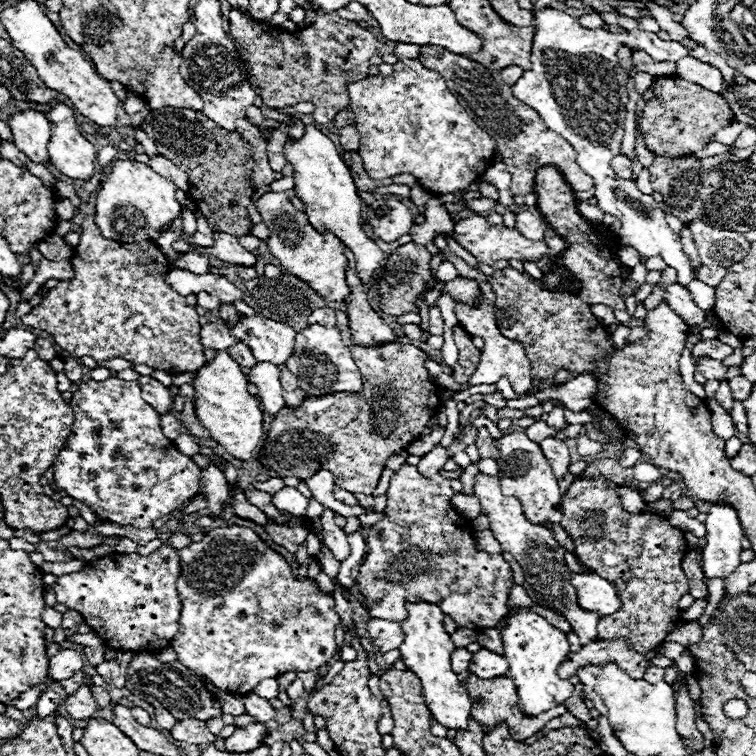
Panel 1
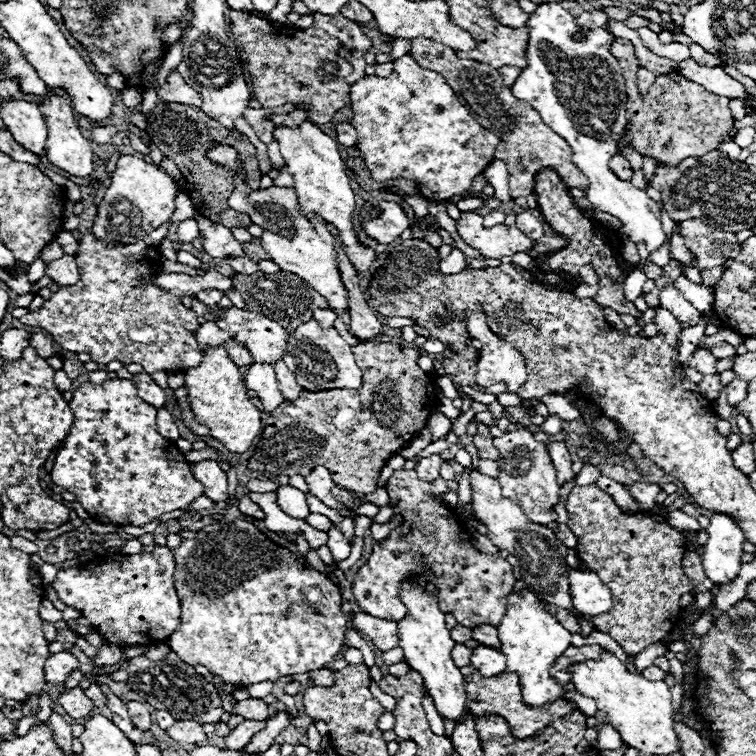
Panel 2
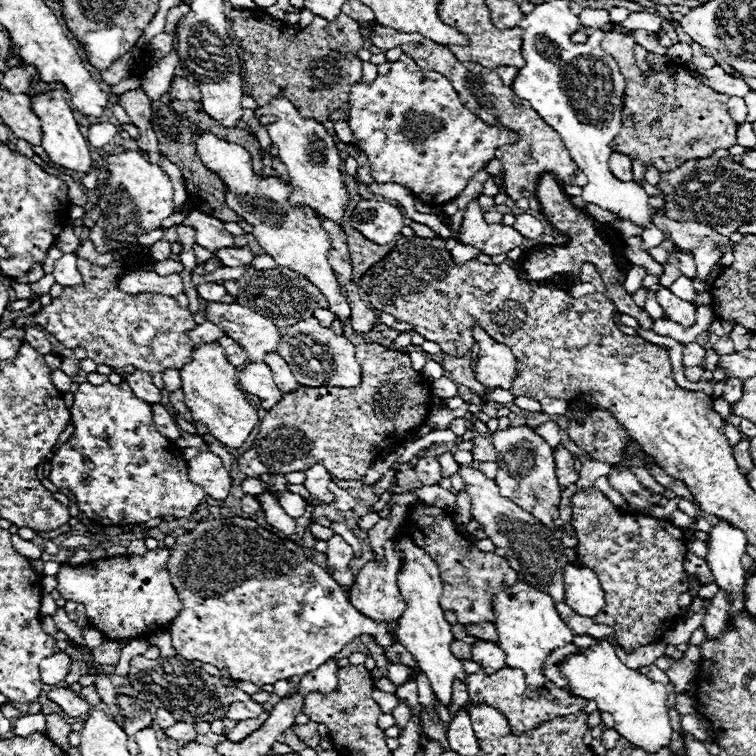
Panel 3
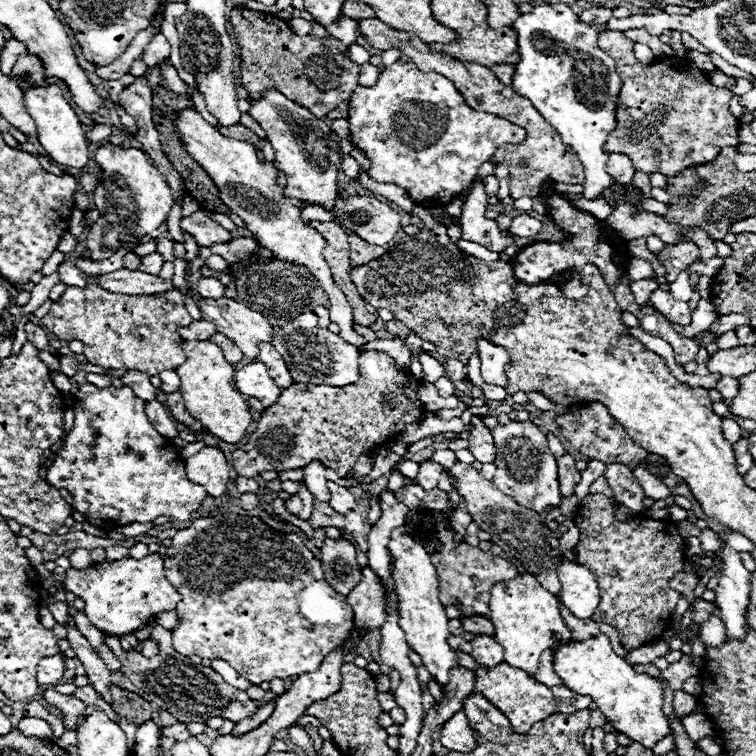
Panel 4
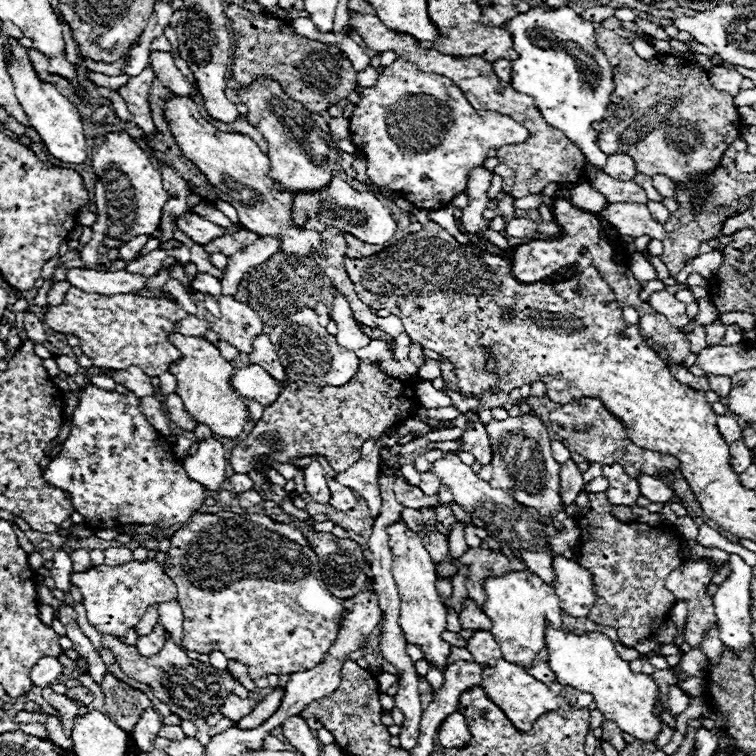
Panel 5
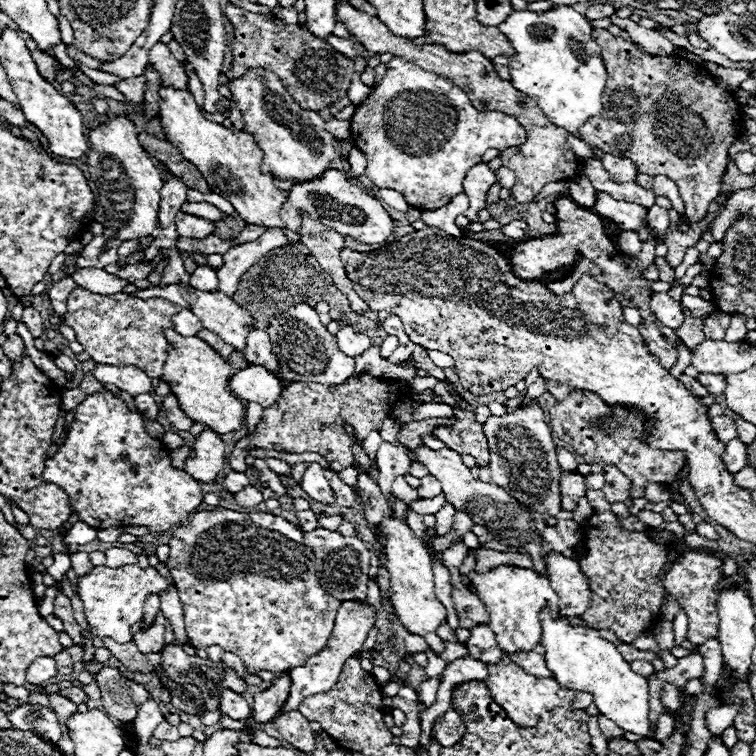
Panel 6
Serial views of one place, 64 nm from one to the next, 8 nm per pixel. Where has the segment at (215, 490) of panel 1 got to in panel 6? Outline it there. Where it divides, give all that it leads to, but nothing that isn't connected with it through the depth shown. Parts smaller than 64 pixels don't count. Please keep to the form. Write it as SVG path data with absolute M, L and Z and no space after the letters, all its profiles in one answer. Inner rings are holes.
M204 428L194 440L194 460L188 460L184 470L194 480L214 482L224 466L224 446L224 440L216 432Z

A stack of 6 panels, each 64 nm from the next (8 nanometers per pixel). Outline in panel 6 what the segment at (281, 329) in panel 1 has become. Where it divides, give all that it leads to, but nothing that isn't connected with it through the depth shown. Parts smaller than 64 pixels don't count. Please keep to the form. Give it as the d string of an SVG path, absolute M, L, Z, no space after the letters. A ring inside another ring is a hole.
M178 282L182 296L190 304L192 314L202 322L202 328L216 332L224 342L232 344L236 350L244 350L246 336L254 328L250 312L240 308L230 296L222 292L196 290L190 284Z

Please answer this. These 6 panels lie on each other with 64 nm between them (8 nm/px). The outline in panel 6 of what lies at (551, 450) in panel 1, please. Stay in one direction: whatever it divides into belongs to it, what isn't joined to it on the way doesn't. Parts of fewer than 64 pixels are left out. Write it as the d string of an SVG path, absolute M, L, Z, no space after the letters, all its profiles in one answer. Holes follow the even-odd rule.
M562 472L560 476L560 492L562 492L562 510L574 512L578 506L578 500L584 496L586 486L584 486L584 476L582 474L568 474Z

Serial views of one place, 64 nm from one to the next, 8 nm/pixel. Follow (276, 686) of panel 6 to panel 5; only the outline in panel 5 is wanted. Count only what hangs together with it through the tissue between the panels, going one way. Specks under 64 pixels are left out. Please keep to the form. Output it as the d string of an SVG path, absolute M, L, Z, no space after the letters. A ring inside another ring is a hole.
M284 686L274 688L268 696L264 696L262 700L258 700L258 704L254 706L254 710L244 716L244 720L238 722L238 728L256 728L260 726L264 720L268 720L268 716L272 716L272 712L276 712L276 708L280 706L282 698L284 698Z

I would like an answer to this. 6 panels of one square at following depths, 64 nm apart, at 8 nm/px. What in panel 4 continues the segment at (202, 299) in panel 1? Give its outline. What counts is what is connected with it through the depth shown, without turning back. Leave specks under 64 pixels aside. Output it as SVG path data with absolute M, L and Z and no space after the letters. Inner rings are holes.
M200 278L198 282L196 282L196 286L194 286L194 292L196 294L200 294L200 296L204 296L204 298L220 298L220 296L224 296L224 284L220 282L220 280L216 280L216 278Z

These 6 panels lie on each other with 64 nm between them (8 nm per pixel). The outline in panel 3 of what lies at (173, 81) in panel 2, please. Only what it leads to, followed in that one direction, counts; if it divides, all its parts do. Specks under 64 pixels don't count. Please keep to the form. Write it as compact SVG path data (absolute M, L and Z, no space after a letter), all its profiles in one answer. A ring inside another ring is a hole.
M174 78L174 84L170 86L170 96L174 98L182 98L182 100L194 100L194 102L200 102L200 92L194 84L186 82L184 78Z

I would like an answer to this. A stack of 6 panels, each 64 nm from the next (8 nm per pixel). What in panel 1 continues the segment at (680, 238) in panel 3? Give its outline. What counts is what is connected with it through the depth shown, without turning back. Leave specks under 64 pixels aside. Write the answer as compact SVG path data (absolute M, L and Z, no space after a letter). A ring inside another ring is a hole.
M700 220L688 222L688 228L692 232L696 248L700 250L702 264L708 264L708 266L728 268L730 264L740 262L750 248L750 242L738 232L716 230L712 226L706 226Z

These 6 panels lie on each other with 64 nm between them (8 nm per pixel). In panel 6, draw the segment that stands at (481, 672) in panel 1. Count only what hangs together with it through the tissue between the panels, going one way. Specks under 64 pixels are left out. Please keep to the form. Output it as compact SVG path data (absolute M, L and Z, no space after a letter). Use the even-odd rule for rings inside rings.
M478 624L476 628L472 628L464 646L468 648L470 656L486 664L498 664L500 658L504 656L502 648L496 642L496 636L490 630L490 624Z

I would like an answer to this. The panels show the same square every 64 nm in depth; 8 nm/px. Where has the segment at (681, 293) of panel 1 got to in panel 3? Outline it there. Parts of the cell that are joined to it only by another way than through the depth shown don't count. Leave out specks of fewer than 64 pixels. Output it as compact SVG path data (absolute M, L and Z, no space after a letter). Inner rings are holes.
M660 288L654 292L654 298L656 302L664 308L664 314L682 324L682 326L692 326L694 324L694 318L696 318L696 306L692 306L690 302L686 300L680 300L676 298L668 288Z

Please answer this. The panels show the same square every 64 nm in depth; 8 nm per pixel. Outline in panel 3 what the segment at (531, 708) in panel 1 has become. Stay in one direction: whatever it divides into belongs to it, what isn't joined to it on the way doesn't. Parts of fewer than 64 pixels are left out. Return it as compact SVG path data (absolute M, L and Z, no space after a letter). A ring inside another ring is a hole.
M516 580L512 588L504 588L504 592L498 592L494 596L494 608L496 608L496 630L498 630L498 644L506 652L506 666L520 668L528 682L528 696L534 696L538 688L544 686L542 676L542 664L546 656L564 644L570 644L574 640L574 634L564 624L560 614L556 612L556 604L552 596L546 592L536 590L526 580Z

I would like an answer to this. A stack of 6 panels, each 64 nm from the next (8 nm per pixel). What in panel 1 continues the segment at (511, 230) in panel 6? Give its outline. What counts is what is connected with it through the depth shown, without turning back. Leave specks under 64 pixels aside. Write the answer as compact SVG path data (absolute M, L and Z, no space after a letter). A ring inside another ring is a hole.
M526 210L526 212L516 214L516 228L528 240L542 240L544 238L544 232L546 232L544 230L546 228L546 222L544 222L544 218L534 216L534 214L530 214Z

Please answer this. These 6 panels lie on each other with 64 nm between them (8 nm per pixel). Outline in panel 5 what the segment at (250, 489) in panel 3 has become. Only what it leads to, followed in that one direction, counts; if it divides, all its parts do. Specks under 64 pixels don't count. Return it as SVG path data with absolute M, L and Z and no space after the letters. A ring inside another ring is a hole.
M232 474L232 476L228 478L228 482L230 482L230 486L232 486L232 492L236 492L236 494L254 488L254 482L252 482L246 474Z

